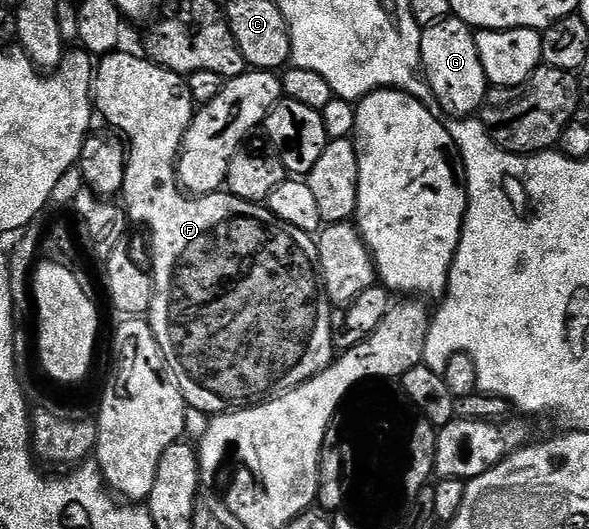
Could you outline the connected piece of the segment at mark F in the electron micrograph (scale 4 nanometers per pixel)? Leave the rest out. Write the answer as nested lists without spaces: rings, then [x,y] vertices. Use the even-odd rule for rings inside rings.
[[[117,50],[107,56],[99,57],[94,68],[94,108],[105,120],[109,129],[115,130],[126,141],[127,164],[122,191],[122,207],[133,225],[141,224],[148,231],[146,243],[152,257],[152,305],[146,313],[146,319],[154,330],[154,338],[180,383],[184,402],[190,408],[197,408],[209,414],[231,412],[238,408],[246,408],[261,403],[273,394],[297,388],[302,382],[314,378],[322,370],[326,370],[334,359],[332,342],[333,305],[329,304],[324,292],[324,281],[320,279],[320,259],[316,249],[313,233],[298,230],[298,226],[290,226],[290,222],[282,222],[263,203],[251,204],[233,196],[227,190],[211,192],[205,196],[185,194],[176,179],[176,159],[180,156],[180,147],[184,141],[186,130],[194,115],[194,101],[188,89],[187,79],[179,72],[164,68],[147,55],[135,56],[132,52]]]

